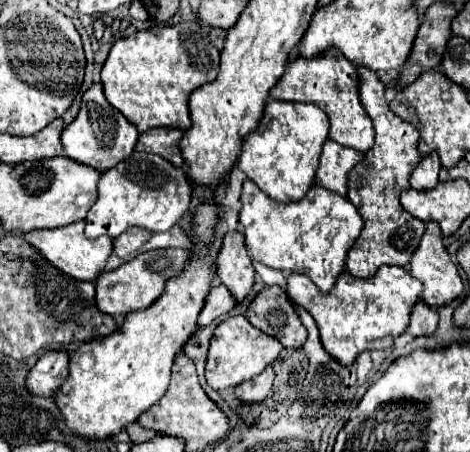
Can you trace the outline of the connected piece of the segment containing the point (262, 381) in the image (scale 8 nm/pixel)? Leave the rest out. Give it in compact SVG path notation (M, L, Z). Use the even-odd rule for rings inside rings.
M265 367L263 373L259 373L257 377L243 381L241 385L235 387L235 395L241 403L261 403L261 399L265 399L271 393L271 385L275 379L275 371L273 367Z

